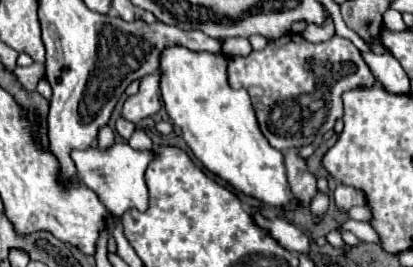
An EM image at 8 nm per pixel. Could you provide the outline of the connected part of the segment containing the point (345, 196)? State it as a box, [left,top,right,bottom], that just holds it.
[334,184,368,210]

